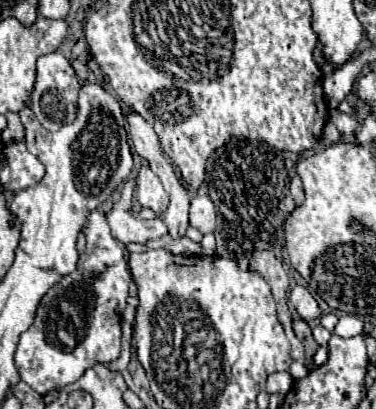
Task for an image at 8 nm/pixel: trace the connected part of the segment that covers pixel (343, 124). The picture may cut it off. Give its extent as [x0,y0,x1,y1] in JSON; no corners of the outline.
[330,109,358,139]

